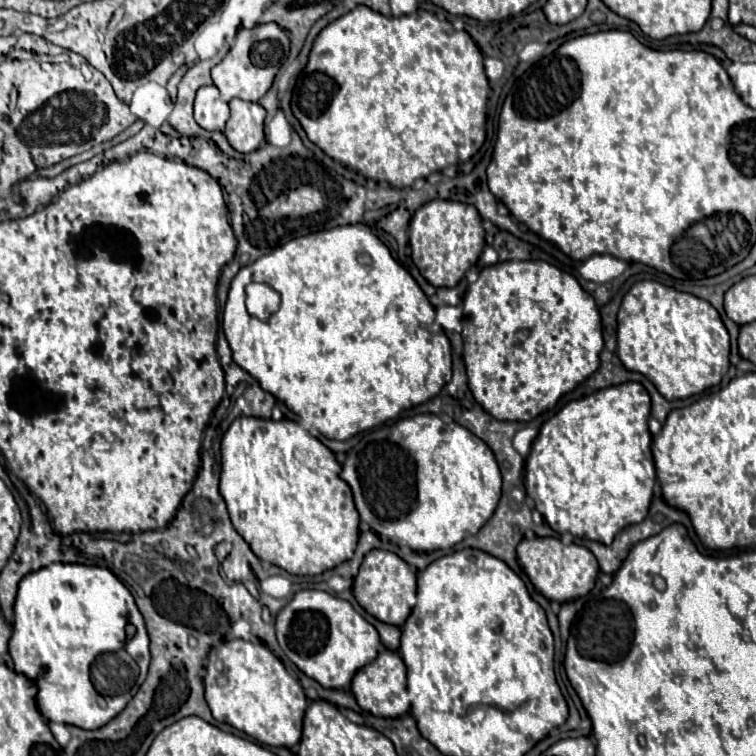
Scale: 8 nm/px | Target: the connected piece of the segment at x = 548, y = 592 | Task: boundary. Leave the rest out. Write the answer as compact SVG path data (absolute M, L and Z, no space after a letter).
M539 536L531 540L523 538L517 546L517 558L525 574L533 582L535 590L541 592L545 598L557 600L561 604L585 596L595 586L599 574L597 558L587 548L577 544L563 544L557 538L539 538Z

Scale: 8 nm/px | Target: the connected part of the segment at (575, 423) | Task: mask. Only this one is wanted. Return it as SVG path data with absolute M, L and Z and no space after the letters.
M623 382L569 402L541 426L525 460L525 486L529 500L533 500L535 508L557 534L569 532L579 538L611 544L615 534L625 526L637 524L647 516L655 486L651 432L647 426L649 412L651 398L647 390L639 382Z

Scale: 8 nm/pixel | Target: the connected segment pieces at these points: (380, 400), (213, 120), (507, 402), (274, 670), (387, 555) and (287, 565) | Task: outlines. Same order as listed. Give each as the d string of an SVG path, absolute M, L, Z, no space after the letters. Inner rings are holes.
M347 224L347 226L337 226L331 230L321 230L321 232L293 238L287 244L275 248L273 252L261 256L251 266L243 266L231 282L229 298L227 298L227 304L223 310L223 332L233 350L233 360L243 370L251 372L251 376L255 376L259 380L263 390L271 392L277 400L285 402L289 410L293 410L297 416L301 416L303 422L309 422L323 436L333 438L333 440L347 440L347 438L355 436L357 432L369 430L387 420L395 420L401 412L437 396L439 390L451 380L451 344L449 344L447 336L443 332L433 334L427 328L423 328L423 324L433 324L433 322L435 322L435 308L431 306L431 302L427 300L427 296L423 294L419 284L401 264L395 262L389 248L377 238L377 234L367 224ZM249 278L255 282L267 282L281 294L281 308L277 314L273 314L269 318L269 322L259 322L257 318L251 318L245 310L245 298L247 298L245 286L249 284Z
M201 86L195 96L195 120L205 130L223 130L229 106L221 100L217 86Z
M511 260L485 268L463 298L463 324L463 360L469 388L475 400L497 420L533 420L599 368L603 336L595 300L571 274L543 260Z
M237 638L211 648L205 676L205 698L215 720L235 726L261 744L291 748L301 738L307 696L301 684L285 670L283 662L273 656L261 642L247 642ZM221 674L227 678L227 684L223 686L217 684Z
M373 548L361 562L357 576L353 578L353 594L357 602L377 620L393 626L403 626L411 608L417 602L415 596L415 574L405 560L401 560L395 552Z
M241 416L221 440L219 492L227 502L235 530L245 538L255 556L271 562L289 574L321 574L349 560L357 546L359 514L347 482L339 478L341 466L333 452L291 420L263 420Z

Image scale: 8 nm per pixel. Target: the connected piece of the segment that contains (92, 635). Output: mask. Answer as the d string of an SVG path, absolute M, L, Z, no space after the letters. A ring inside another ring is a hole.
M55 562L27 574L19 582L9 654L17 672L23 672L25 676L37 680L37 706L43 716L47 716L51 722L73 724L83 730L97 730L113 720L141 688L149 666L149 636L131 592L113 572L99 566ZM127 624L133 624L137 630L131 638L125 630Z

